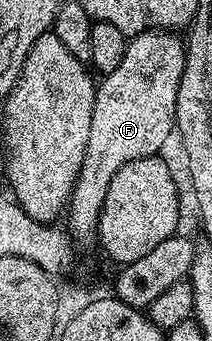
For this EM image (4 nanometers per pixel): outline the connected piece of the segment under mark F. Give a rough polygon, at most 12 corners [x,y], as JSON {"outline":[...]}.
{"outline":[[147,30],[98,83],[71,193],[76,239],[109,184],[176,129],[187,47]]}

